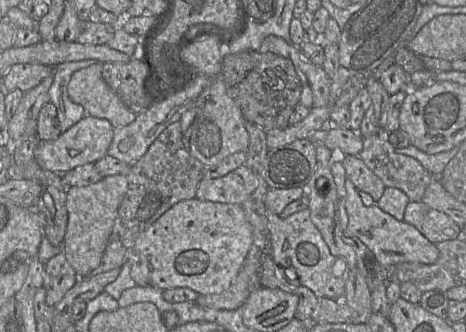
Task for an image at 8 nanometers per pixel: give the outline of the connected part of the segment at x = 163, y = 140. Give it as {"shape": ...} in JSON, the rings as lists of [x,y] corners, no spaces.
{"shape":[[[180,120],[169,124],[149,146],[146,153],[131,165],[126,175],[127,192],[118,208],[112,233],[97,268],[88,277],[122,267],[129,258],[140,234],[179,201],[196,197],[196,190],[208,167],[185,148]]]}

